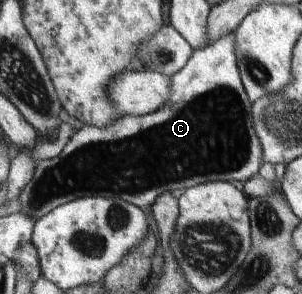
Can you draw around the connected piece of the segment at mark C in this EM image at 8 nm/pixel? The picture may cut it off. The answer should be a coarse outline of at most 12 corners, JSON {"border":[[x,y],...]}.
{"border":[[234,34],[145,115],[74,131],[18,195],[149,207],[264,163]]}

